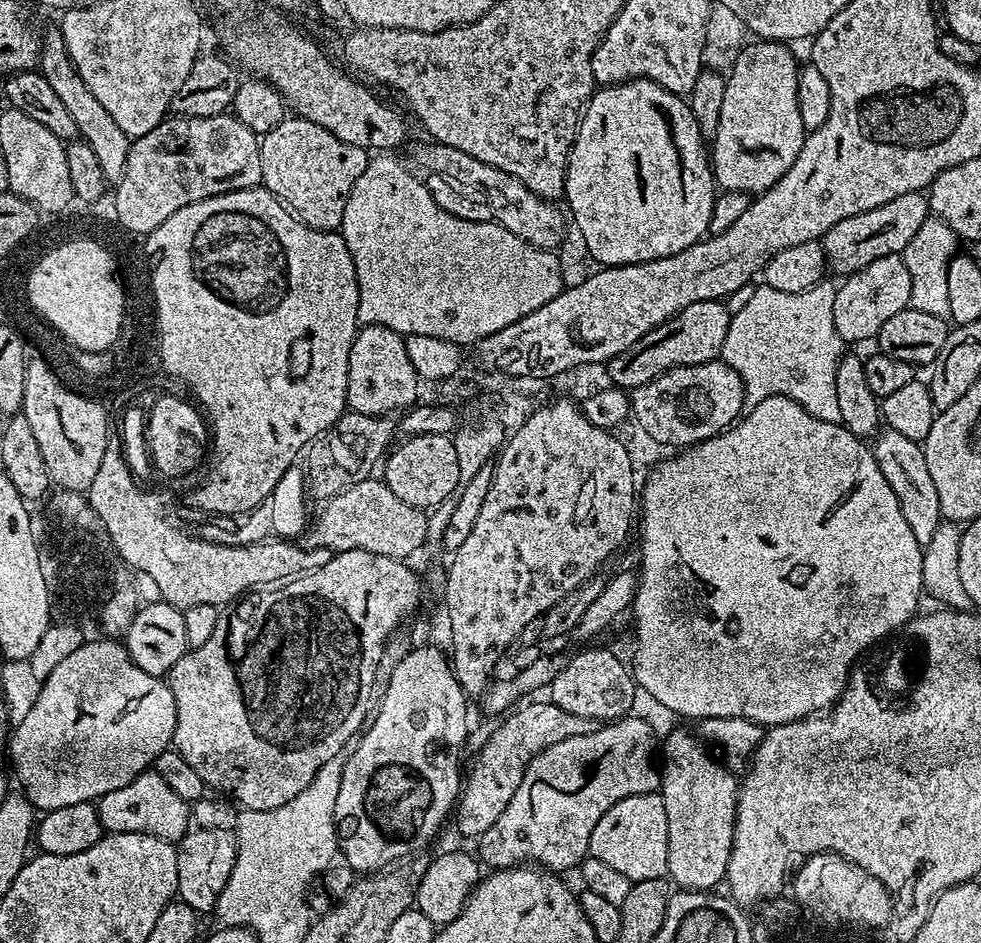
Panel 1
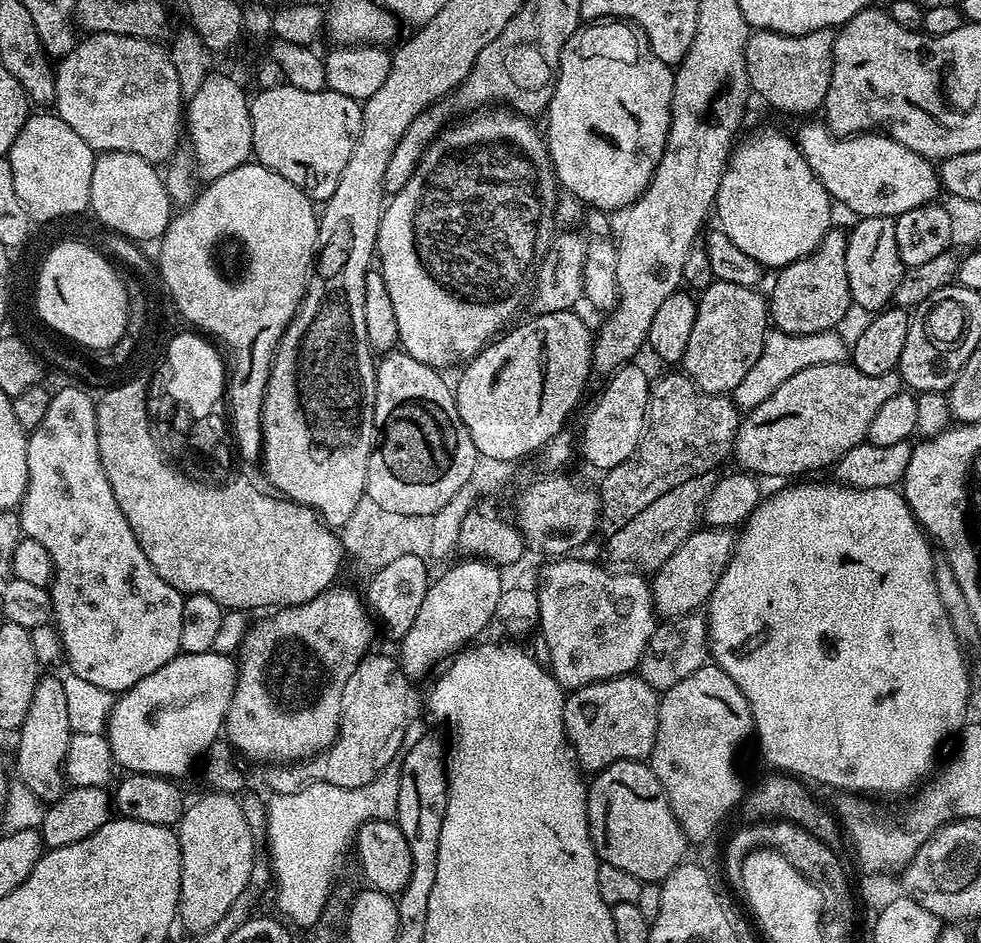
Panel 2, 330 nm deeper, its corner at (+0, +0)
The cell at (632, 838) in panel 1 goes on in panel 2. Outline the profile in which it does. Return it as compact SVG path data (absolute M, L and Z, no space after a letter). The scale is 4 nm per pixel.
M619 760L603 768L601 772L595 773L591 779L588 784L588 829L590 830L592 845L596 848L597 857L603 863L609 864L610 866L618 866L618 870L626 870L626 874L634 874L634 878L638 878L642 882L662 882L677 866L685 863L686 856L684 856L684 851L690 847L690 841L685 836L682 826L678 822L678 818L672 813L672 807L668 801L668 795L664 793L662 782L652 773L651 767L645 761Z

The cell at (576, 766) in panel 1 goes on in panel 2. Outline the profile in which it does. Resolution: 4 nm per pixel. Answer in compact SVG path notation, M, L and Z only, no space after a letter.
M638 674L615 676L571 689L564 698L564 729L576 763L581 769L588 771L589 768L589 773L595 774L619 760L647 761L654 750L658 734L659 709L660 696L656 689L650 687Z

